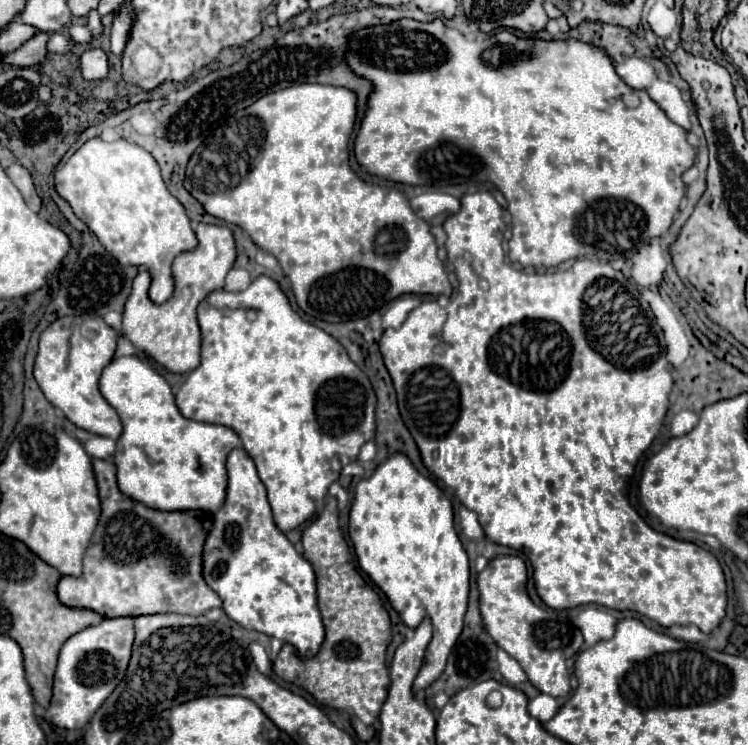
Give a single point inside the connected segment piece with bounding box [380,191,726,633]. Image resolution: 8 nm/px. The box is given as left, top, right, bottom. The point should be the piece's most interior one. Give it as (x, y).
(511, 405)

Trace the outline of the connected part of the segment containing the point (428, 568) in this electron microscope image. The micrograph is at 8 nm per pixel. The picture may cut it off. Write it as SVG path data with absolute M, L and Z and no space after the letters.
M394 453L372 477L358 483L350 509L348 535L354 543L360 569L384 591L400 621L416 629L428 617L434 625L432 641L412 687L416 695L442 675L446 659L464 627L470 565L454 529L452 503L430 479L414 469L406 455Z

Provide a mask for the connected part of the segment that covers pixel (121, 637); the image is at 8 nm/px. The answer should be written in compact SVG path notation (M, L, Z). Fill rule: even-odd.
M104 617L100 623L84 627L82 631L72 635L60 649L52 701L44 713L44 719L62 729L82 729L84 725L88 725L90 717L124 677L132 653L132 641L134 627L130 617Z

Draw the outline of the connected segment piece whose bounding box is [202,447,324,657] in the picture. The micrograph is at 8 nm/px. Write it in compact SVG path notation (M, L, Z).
M236 447L228 455L226 471L226 501L214 515L214 525L204 543L204 581L220 595L222 609L232 621L244 629L294 645L300 657L314 657L324 641L314 571L274 525L266 489L256 473L254 461L242 447Z

